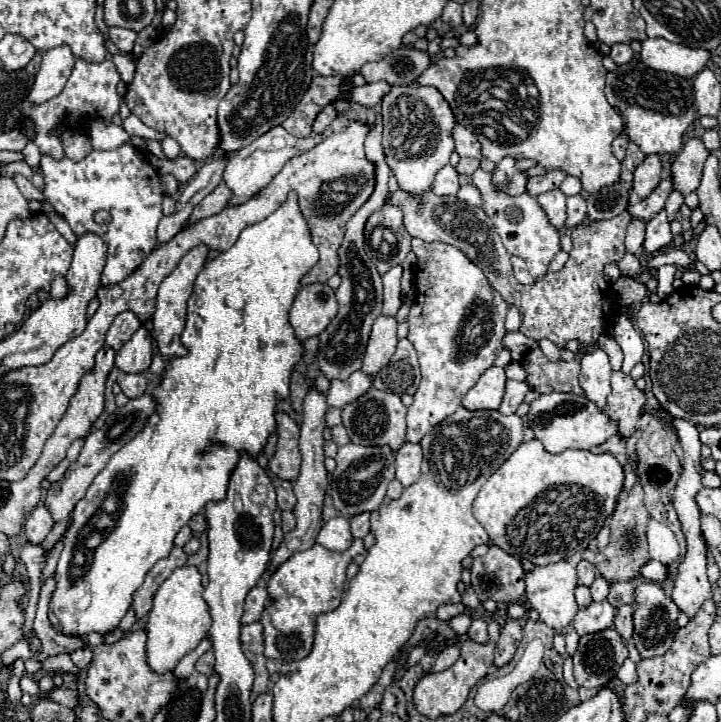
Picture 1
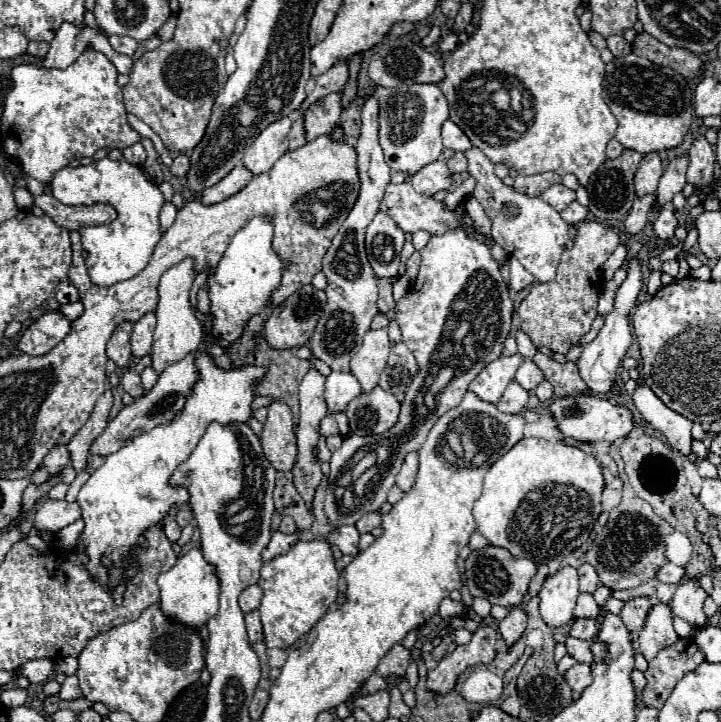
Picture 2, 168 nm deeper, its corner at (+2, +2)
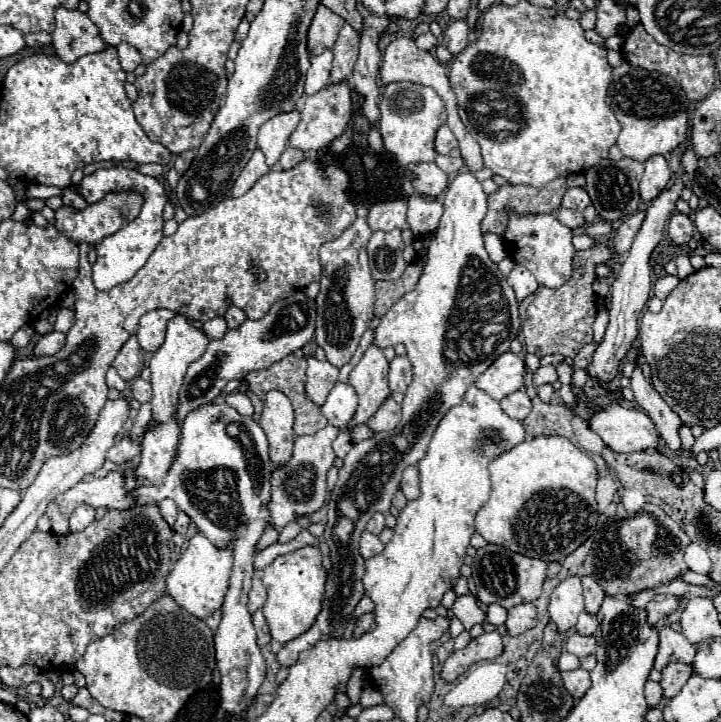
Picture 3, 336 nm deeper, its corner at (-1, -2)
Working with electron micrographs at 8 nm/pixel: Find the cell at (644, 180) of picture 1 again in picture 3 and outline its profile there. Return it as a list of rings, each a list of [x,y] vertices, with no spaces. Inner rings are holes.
[[[651,156],[645,162],[645,172],[643,172],[643,178],[639,184],[643,202],[651,202],[653,198],[657,198],[659,192],[665,190],[669,178],[671,178],[671,170],[669,170],[665,158],[663,156]]]

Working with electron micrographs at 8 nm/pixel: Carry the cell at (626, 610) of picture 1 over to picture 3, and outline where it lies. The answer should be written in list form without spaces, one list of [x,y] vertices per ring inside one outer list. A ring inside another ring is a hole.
[[[657,594],[649,604],[647,604],[647,624],[655,626],[659,620],[663,620],[665,616],[669,616],[673,610],[677,610],[679,606],[677,596],[667,596],[667,594]]]

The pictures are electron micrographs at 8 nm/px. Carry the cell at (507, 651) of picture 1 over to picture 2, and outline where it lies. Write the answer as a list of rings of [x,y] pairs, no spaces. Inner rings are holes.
[[[516,606],[516,608],[512,608],[510,614],[500,622],[498,628],[500,628],[502,638],[506,640],[506,646],[512,646],[512,644],[524,634],[524,630],[526,630],[526,620],[528,620],[526,612]]]

